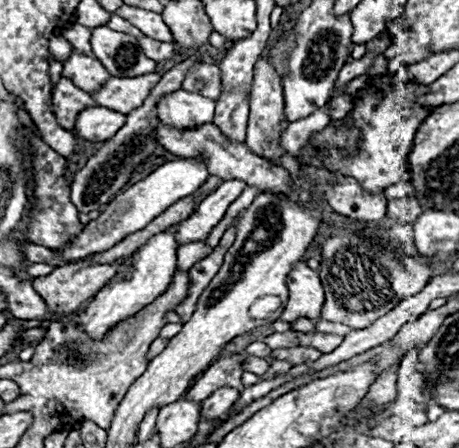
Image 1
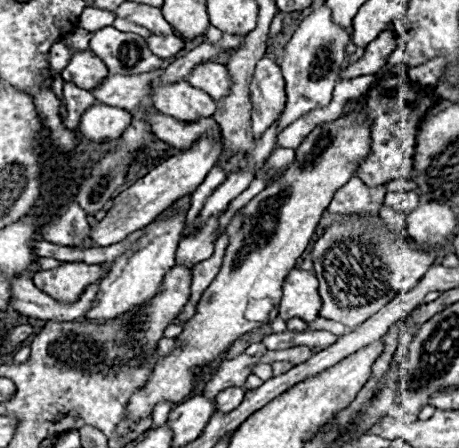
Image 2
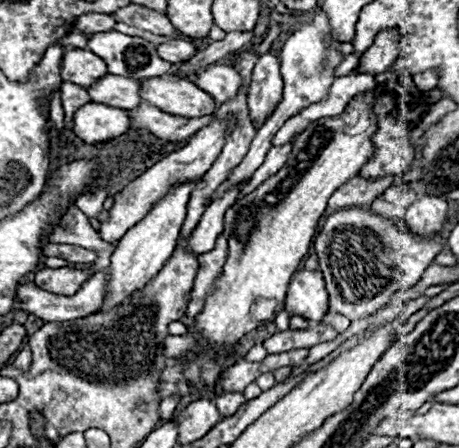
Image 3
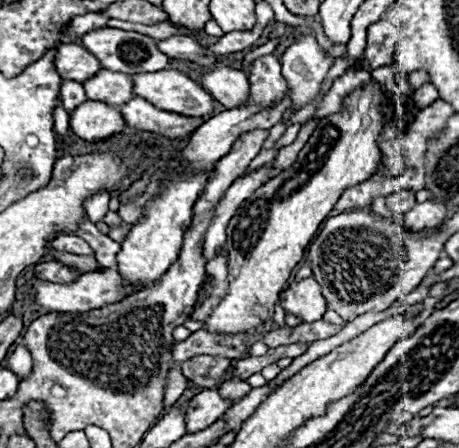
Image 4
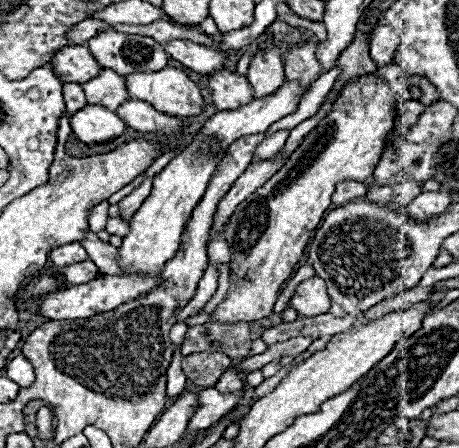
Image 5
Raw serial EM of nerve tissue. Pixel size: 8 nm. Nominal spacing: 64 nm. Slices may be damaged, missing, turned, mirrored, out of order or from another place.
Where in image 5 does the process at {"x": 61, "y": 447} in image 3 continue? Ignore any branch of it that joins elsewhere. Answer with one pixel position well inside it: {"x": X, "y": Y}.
{"x": 78, "y": 447}

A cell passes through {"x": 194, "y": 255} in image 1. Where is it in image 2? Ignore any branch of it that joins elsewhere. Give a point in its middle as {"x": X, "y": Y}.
{"x": 194, "y": 250}

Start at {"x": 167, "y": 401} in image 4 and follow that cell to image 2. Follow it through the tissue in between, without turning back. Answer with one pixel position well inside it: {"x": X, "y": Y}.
{"x": 160, "y": 414}

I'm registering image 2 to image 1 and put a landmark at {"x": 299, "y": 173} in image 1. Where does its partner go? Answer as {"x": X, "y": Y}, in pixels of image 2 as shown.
{"x": 302, "y": 171}

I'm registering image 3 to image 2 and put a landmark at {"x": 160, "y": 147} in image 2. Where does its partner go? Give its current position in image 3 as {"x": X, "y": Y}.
{"x": 160, "y": 145}

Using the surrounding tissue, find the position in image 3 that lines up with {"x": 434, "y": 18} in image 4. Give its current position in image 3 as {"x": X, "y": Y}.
{"x": 441, "y": 26}

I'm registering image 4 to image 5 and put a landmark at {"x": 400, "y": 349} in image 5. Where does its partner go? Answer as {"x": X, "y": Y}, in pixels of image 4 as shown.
{"x": 401, "y": 348}

